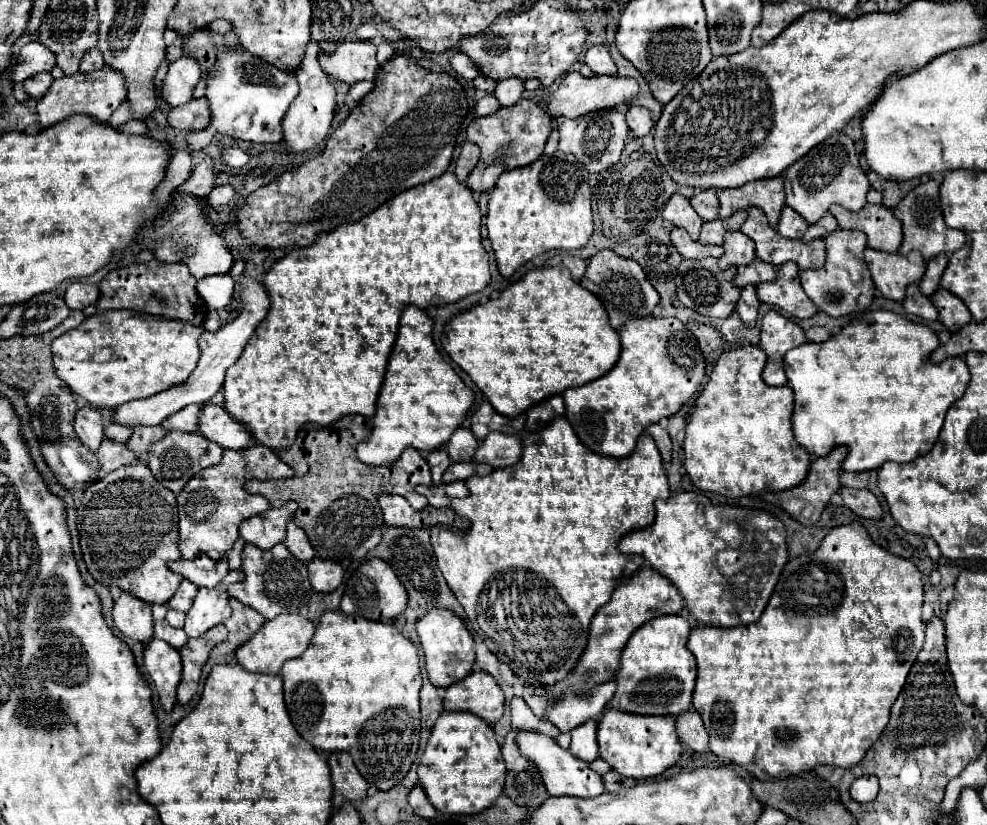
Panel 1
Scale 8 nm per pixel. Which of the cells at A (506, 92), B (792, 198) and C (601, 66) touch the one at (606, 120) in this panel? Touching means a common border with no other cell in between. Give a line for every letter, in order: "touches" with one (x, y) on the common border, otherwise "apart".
A: apart
B: apart
C: apart

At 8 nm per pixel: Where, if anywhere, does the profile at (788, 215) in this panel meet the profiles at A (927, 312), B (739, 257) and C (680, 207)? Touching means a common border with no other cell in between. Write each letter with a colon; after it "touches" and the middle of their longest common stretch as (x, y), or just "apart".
A: apart
B: apart
C: apart

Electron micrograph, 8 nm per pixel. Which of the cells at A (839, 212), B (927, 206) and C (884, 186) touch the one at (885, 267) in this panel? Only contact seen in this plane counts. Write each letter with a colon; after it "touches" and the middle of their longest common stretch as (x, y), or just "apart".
A: touches (882, 250)
B: touches (914, 251)
C: apart

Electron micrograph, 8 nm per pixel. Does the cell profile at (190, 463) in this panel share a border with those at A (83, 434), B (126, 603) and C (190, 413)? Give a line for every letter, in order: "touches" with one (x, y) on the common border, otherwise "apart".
A: apart
B: apart
C: touches (182, 432)

